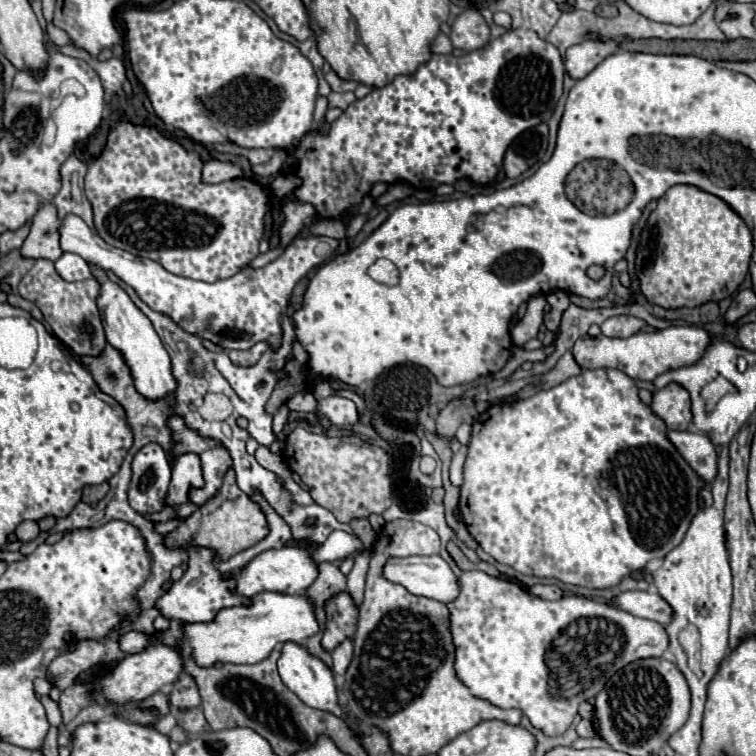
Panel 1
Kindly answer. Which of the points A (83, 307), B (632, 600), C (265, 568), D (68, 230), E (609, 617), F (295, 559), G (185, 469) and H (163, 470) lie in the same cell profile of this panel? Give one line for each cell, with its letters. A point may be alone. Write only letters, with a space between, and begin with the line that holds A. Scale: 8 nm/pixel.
A
B
C F
D
E
G
H

